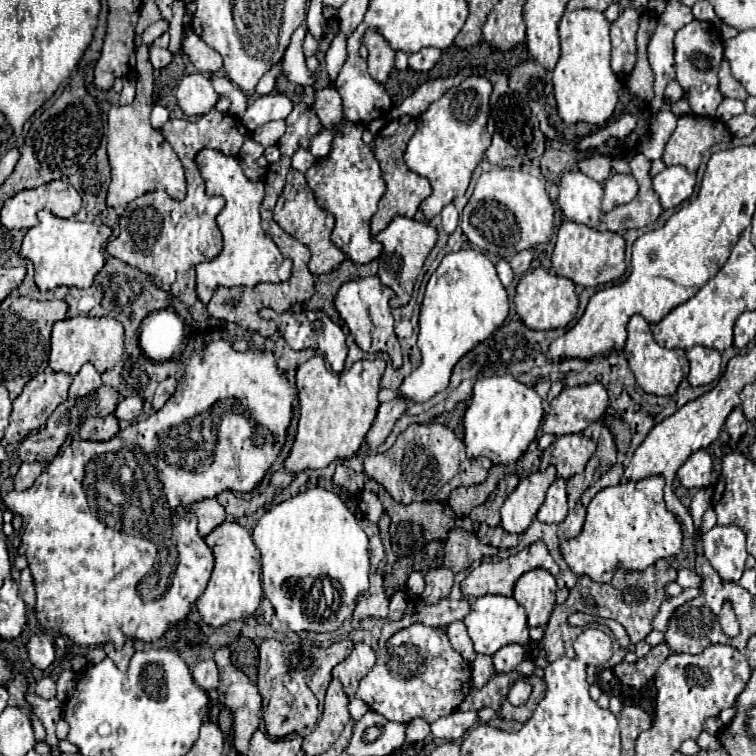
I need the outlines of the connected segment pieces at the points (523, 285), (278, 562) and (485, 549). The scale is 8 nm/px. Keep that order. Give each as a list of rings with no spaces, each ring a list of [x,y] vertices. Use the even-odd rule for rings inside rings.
[[[535,268],[519,280],[513,304],[515,304],[515,312],[521,316],[527,328],[551,330],[551,328],[565,328],[575,318],[579,300],[575,294],[575,284],[569,278],[561,278],[549,270]]]
[[[313,488],[273,506],[253,528],[252,540],[261,552],[263,590],[283,626],[293,632],[333,632],[353,614],[357,598],[369,590],[369,538],[349,508],[323,488]]]
[[[453,530],[445,540],[443,566],[453,572],[461,572],[485,556],[497,556],[497,552],[497,548],[481,544],[475,534],[469,534],[465,530]]]

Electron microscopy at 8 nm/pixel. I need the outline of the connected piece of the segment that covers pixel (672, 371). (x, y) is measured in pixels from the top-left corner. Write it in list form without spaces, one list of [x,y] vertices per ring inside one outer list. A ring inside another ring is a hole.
[[[635,314],[629,324],[627,324],[627,344],[623,348],[627,360],[629,360],[629,366],[637,378],[637,384],[647,392],[647,394],[655,394],[655,396],[671,396],[679,382],[685,377],[685,351],[681,349],[667,349],[661,348],[655,340],[653,340],[653,334],[651,334],[651,328],[649,324],[645,322],[643,316]]]

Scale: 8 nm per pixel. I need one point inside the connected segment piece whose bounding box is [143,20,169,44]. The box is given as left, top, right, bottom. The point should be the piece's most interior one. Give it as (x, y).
(157, 28)

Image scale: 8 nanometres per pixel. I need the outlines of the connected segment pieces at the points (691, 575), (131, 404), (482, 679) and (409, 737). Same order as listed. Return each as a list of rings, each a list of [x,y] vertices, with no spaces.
[[[679,570],[679,576],[677,576],[677,584],[683,588],[697,588],[701,580],[703,578],[695,570]]]
[[[129,396],[117,404],[113,416],[117,420],[129,420],[131,422],[133,418],[137,418],[141,414],[141,410],[143,410],[143,400],[139,396]]]
[[[477,654],[471,662],[471,688],[481,688],[493,676],[493,660],[485,654]]]
[[[416,718],[407,724],[406,742],[420,746],[425,743],[425,739],[429,735],[429,722],[425,722],[423,718]]]

